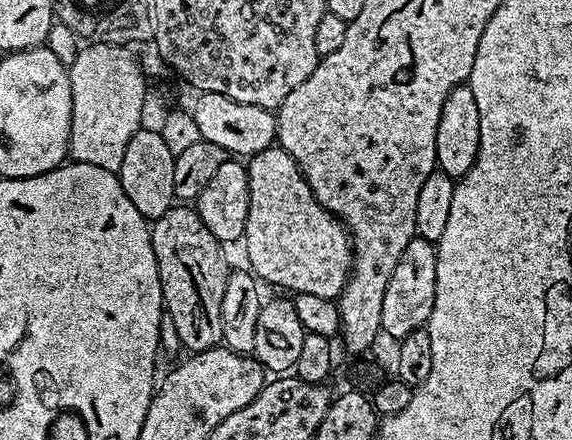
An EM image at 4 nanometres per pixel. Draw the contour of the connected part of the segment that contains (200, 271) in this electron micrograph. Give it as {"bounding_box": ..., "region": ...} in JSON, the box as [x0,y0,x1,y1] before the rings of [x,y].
{"bounding_box":[151,206,230,353],"region":[[[174,206],[166,210],[166,214],[162,214],[151,225],[151,229],[154,258],[158,262],[158,274],[162,282],[164,311],[170,313],[183,347],[189,353],[217,347],[222,341],[222,293],[226,291],[226,278],[230,271],[228,260],[224,257],[225,245],[214,238],[210,230],[206,230],[206,222],[202,222],[192,206]]]}

